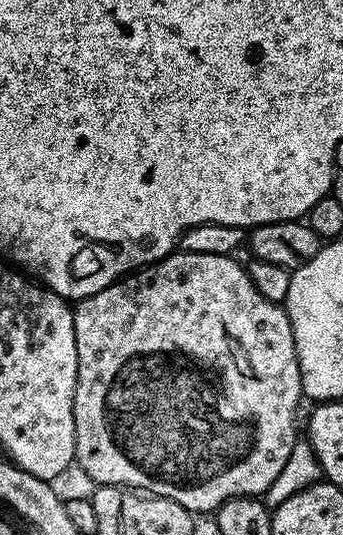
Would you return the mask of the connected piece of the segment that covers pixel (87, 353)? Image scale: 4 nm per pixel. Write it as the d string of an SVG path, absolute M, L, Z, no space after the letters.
M174 250L173 254L165 256L157 263L150 263L149 266L140 268L120 279L116 283L107 285L99 293L91 297L80 300L73 307L73 324L75 325L75 349L77 350L77 384L75 385L75 453L73 458L76 466L81 466L81 471L89 479L94 479L94 484L103 487L128 487L130 489L140 489L142 492L167 497L179 505L183 505L188 511L194 513L213 513L229 499L234 499L240 495L252 495L254 497L264 496L265 492L283 473L283 465L287 465L287 457L291 457L291 449L299 442L297 435L297 406L303 403L303 392L301 390L301 370L299 361L295 353L295 337L291 329L291 321L284 306L279 303L267 301L259 289L251 281L248 270L244 266L237 264L236 258L227 255L212 255L211 253L191 253L190 251Z

